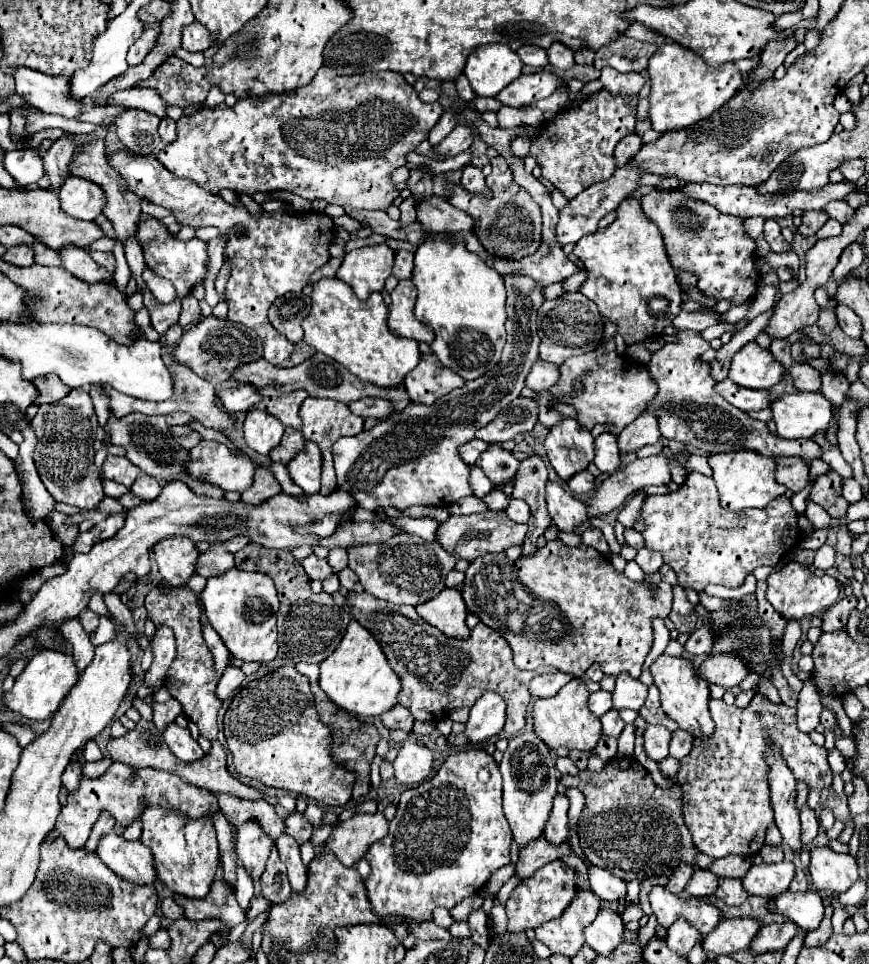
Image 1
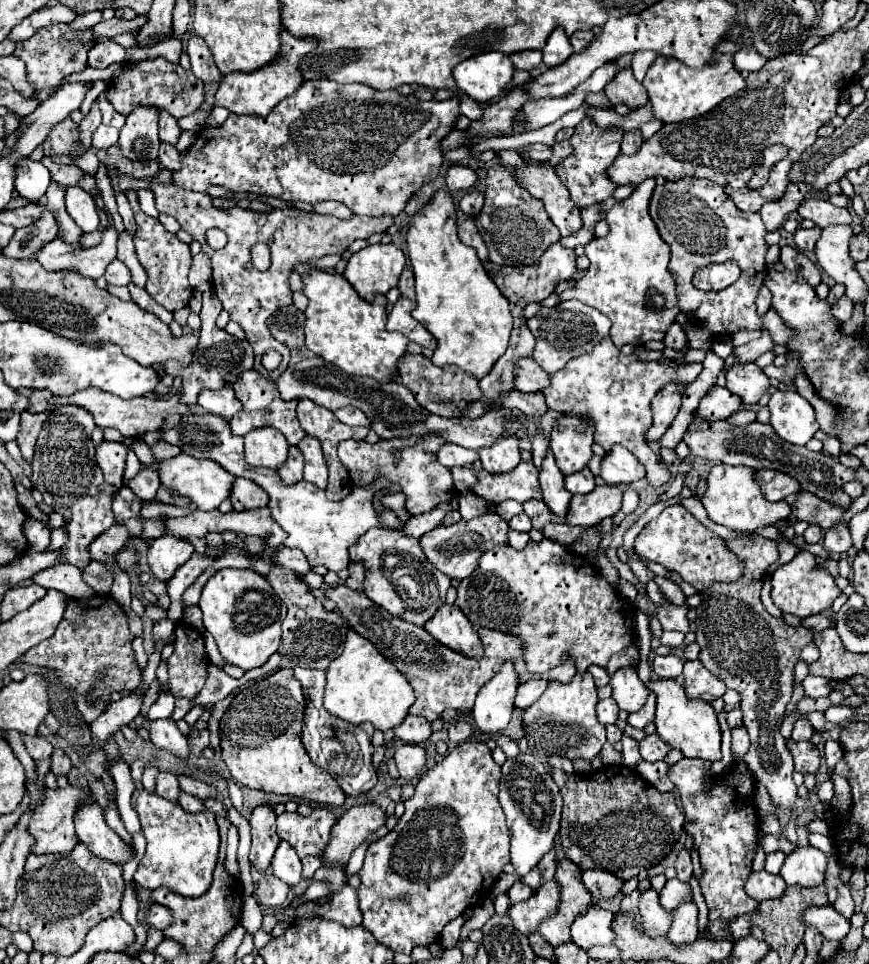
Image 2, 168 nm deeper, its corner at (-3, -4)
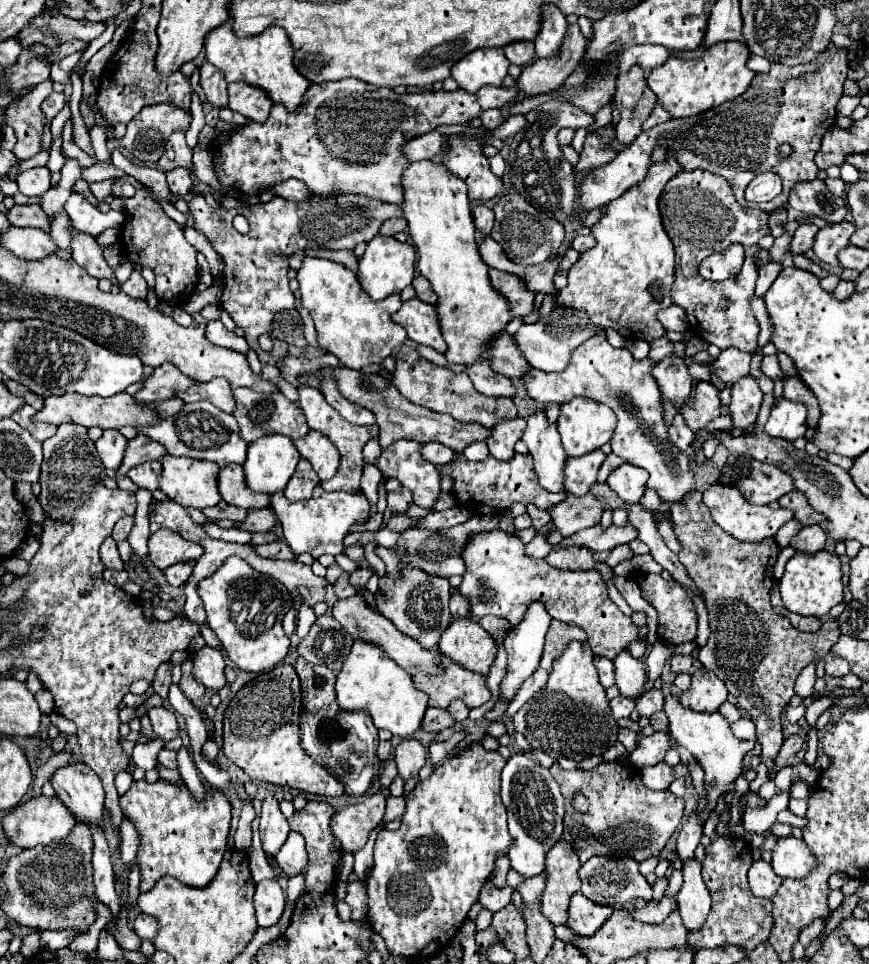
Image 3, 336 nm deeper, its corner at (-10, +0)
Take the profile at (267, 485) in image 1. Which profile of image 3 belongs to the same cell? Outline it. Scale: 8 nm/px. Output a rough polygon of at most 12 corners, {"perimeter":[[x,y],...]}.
{"perimeter":[[239,465],[219,471],[219,493],[243,509],[269,507],[269,495],[245,487]]}

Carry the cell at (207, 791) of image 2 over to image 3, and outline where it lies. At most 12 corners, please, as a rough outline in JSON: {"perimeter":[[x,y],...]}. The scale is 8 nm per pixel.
{"perimeter":[[161,749],[159,761],[177,771],[177,751]]}

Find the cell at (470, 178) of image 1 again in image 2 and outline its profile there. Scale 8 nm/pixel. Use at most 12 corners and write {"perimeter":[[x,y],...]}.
{"perimeter":[[480,191],[462,195],[460,209],[474,217],[482,211],[484,195]]}

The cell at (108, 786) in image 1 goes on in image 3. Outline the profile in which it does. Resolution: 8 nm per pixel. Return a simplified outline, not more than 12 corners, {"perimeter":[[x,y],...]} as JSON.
{"perimeter":[[59,797],[29,799],[3,817],[23,849],[65,839],[75,827]]}

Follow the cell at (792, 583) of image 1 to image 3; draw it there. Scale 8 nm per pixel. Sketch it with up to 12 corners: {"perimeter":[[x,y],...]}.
{"perimeter":[[797,551],[779,591],[791,613],[827,617],[843,601],[839,557]]}

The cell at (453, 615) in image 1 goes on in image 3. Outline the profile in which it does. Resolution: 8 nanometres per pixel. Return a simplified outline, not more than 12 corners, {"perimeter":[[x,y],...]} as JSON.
{"perimeter":[[451,619],[439,651],[489,673],[493,637],[473,619]]}

